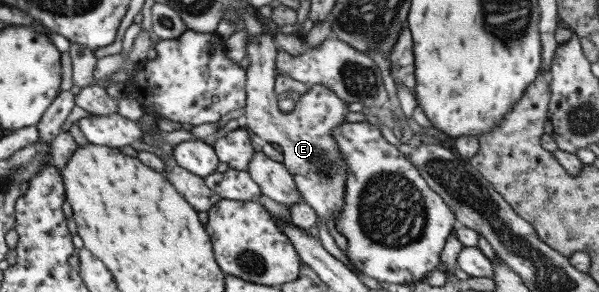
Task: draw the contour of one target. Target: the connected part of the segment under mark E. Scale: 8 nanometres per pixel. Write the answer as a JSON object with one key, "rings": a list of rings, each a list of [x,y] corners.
{"rings":[[[262,31],[258,36],[250,36],[245,44],[249,65],[244,71],[245,113],[240,122],[259,139],[280,147],[282,163],[291,174],[300,200],[313,209],[317,219],[324,225],[330,215],[335,225],[341,215],[346,171],[343,156],[337,150],[332,135],[345,122],[349,104],[337,98],[327,87],[313,85],[300,95],[290,113],[281,113],[273,92],[277,49],[272,38]]]}

